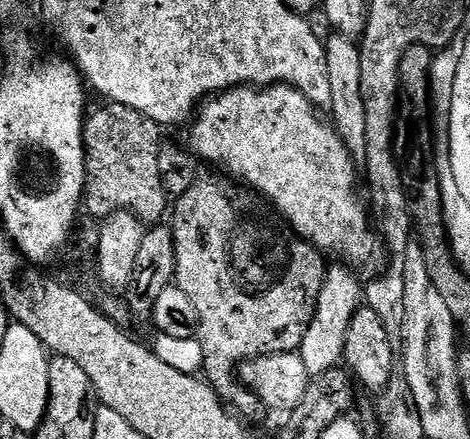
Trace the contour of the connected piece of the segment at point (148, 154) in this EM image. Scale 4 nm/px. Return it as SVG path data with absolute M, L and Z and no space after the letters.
M106 102L101 106L105 107L99 108L94 115L92 112L85 120L85 170L90 176L97 175L101 183L86 182L84 206L97 221L108 219L116 211L130 211L146 225L160 224L164 220L161 218L167 215L167 196L161 183L117 183L144 167L152 168L156 164L159 124L139 113L139 109L127 105Z

